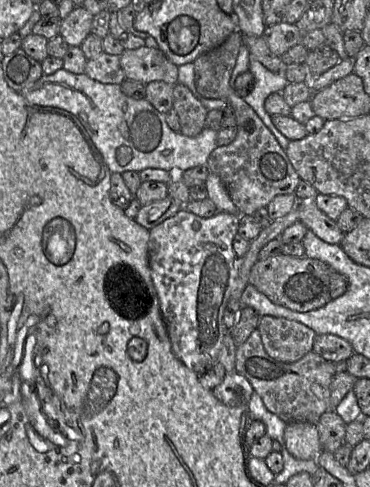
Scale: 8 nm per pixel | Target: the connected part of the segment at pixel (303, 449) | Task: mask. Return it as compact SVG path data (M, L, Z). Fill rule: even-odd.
M290 422L284 430L288 452L298 460L316 459L322 450L317 426L309 422Z

